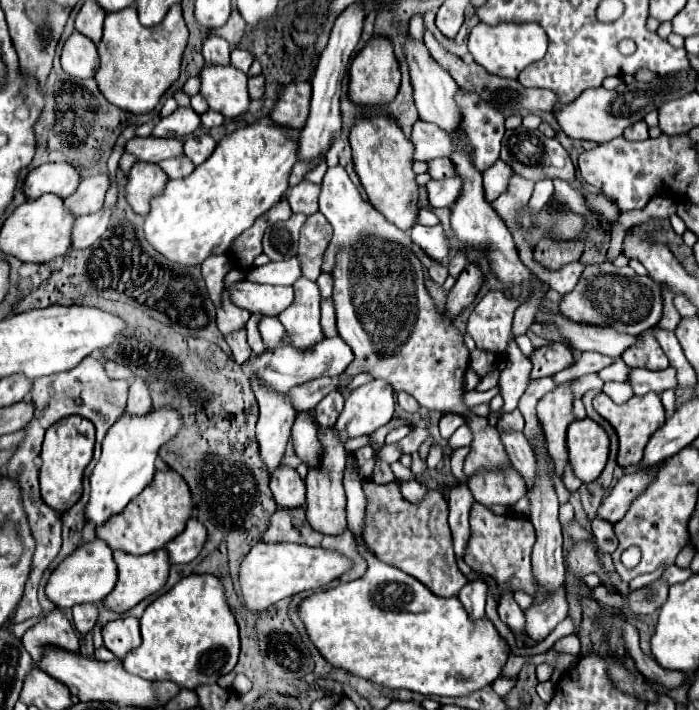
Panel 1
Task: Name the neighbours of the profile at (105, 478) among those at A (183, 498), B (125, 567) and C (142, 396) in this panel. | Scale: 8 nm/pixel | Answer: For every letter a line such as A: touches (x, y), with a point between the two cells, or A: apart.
A: touches (128, 503)
B: apart
C: touches (137, 415)

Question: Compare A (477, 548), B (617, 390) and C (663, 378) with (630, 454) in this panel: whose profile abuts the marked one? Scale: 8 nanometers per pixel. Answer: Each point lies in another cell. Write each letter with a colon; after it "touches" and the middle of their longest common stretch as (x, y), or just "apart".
A: apart
B: touches (614, 401)
C: touches (646, 393)

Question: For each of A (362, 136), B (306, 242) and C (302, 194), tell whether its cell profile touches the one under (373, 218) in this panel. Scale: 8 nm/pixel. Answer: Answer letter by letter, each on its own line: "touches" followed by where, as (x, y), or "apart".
A: touches (386, 217)
B: touches (331, 232)
C: touches (317, 197)

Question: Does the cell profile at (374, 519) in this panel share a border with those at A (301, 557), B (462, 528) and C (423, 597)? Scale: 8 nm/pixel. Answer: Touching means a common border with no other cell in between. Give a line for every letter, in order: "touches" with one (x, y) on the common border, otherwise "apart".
A: apart
B: touches (450, 531)
C: touches (414, 578)

